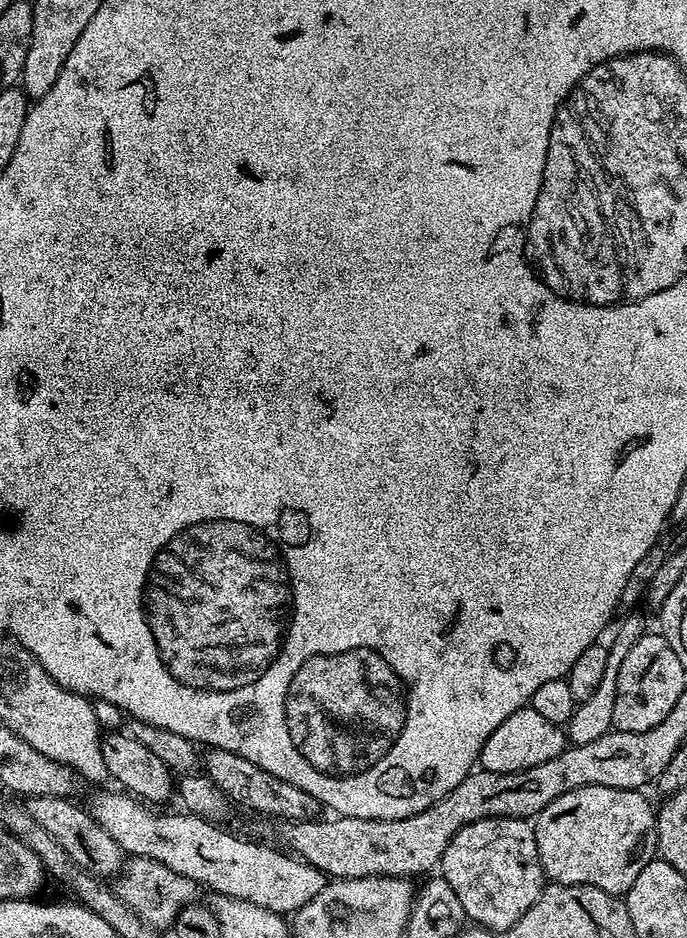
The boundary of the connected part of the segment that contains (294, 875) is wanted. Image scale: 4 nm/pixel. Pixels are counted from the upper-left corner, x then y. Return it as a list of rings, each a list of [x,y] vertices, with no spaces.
[[[123,790],[115,791],[94,797],[87,810],[94,822],[98,822],[129,857],[141,856],[162,862],[162,866],[168,866],[174,874],[190,878],[201,889],[209,888],[216,896],[254,902],[254,906],[281,914],[295,914],[324,888],[324,873],[287,851],[278,852],[266,844],[243,840],[220,828],[224,826],[219,823],[193,816],[187,810],[181,811],[181,816],[155,816],[147,803]]]

